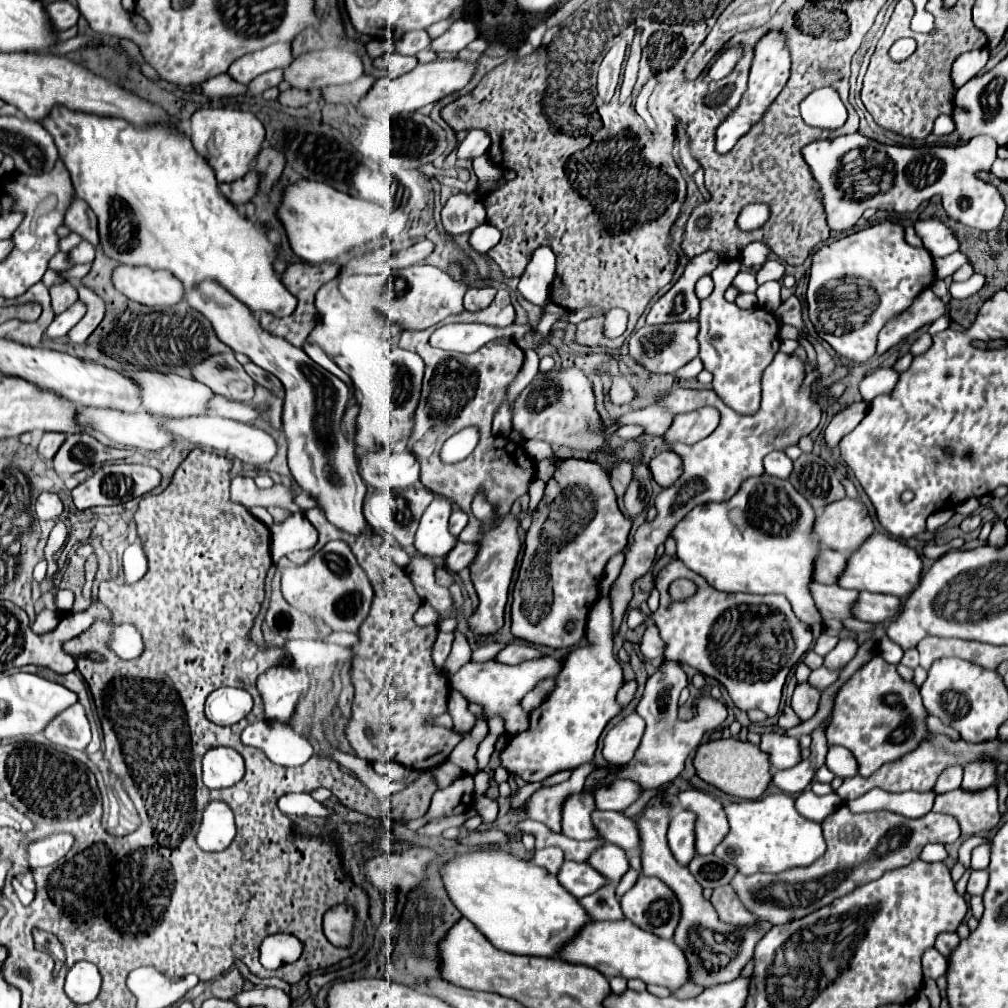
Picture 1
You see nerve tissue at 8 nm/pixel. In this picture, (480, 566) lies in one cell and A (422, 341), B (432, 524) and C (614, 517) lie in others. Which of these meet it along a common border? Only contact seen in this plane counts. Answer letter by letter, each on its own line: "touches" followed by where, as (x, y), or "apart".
A: touches (482, 535)
B: apart
C: touches (520, 553)

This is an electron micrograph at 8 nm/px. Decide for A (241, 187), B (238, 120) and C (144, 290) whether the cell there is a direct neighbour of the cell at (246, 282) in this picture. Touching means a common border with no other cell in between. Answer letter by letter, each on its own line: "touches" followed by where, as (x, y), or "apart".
A: touches (226, 198)
B: touches (203, 157)
C: touches (155, 269)

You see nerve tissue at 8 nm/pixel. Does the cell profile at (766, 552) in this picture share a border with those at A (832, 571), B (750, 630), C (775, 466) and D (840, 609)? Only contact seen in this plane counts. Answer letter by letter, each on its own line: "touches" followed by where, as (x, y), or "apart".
A: touches (813, 564)
B: touches (743, 592)
C: touches (776, 476)
D: touches (814, 601)

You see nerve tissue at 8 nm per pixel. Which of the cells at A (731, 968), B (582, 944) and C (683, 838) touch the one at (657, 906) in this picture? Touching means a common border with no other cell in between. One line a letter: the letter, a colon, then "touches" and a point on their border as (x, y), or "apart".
A: touches (674, 896)
B: touches (646, 930)
C: apart

